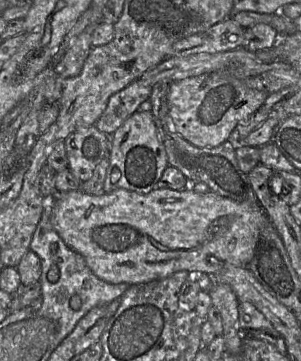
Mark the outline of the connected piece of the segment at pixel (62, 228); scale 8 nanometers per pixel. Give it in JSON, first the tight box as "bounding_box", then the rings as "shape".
{"bounding_box":[48,186,270,286],"shape":[[[190,186],[183,190],[154,189],[147,194],[139,194],[126,189],[117,189],[112,193],[104,193],[100,196],[89,195],[82,190],[73,190],[59,199],[52,198],[48,200],[48,204],[52,206],[51,223],[53,228],[71,249],[85,259],[87,266],[93,274],[107,283],[127,283],[130,286],[162,280],[179,271],[201,272],[213,277],[216,276],[223,267],[246,267],[254,256],[261,230],[270,222],[267,214],[259,203],[237,202],[213,191],[197,193],[190,188]]]}

